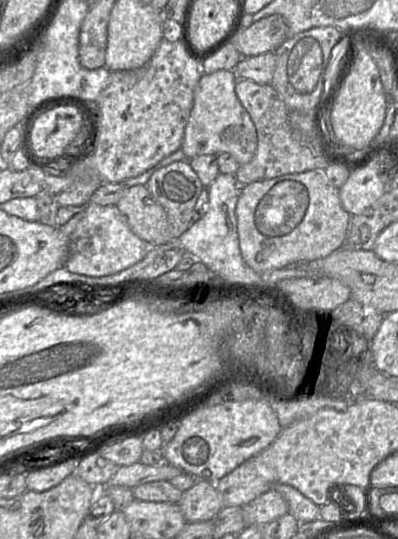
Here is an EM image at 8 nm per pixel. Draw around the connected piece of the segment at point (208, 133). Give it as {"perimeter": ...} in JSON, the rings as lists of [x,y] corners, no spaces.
{"perimeter":[[[233,70],[203,73],[194,91],[194,102],[185,126],[181,149],[188,160],[201,155],[218,155],[227,152],[239,163],[252,160],[257,149],[256,127],[239,101],[235,86],[238,81]]]}

